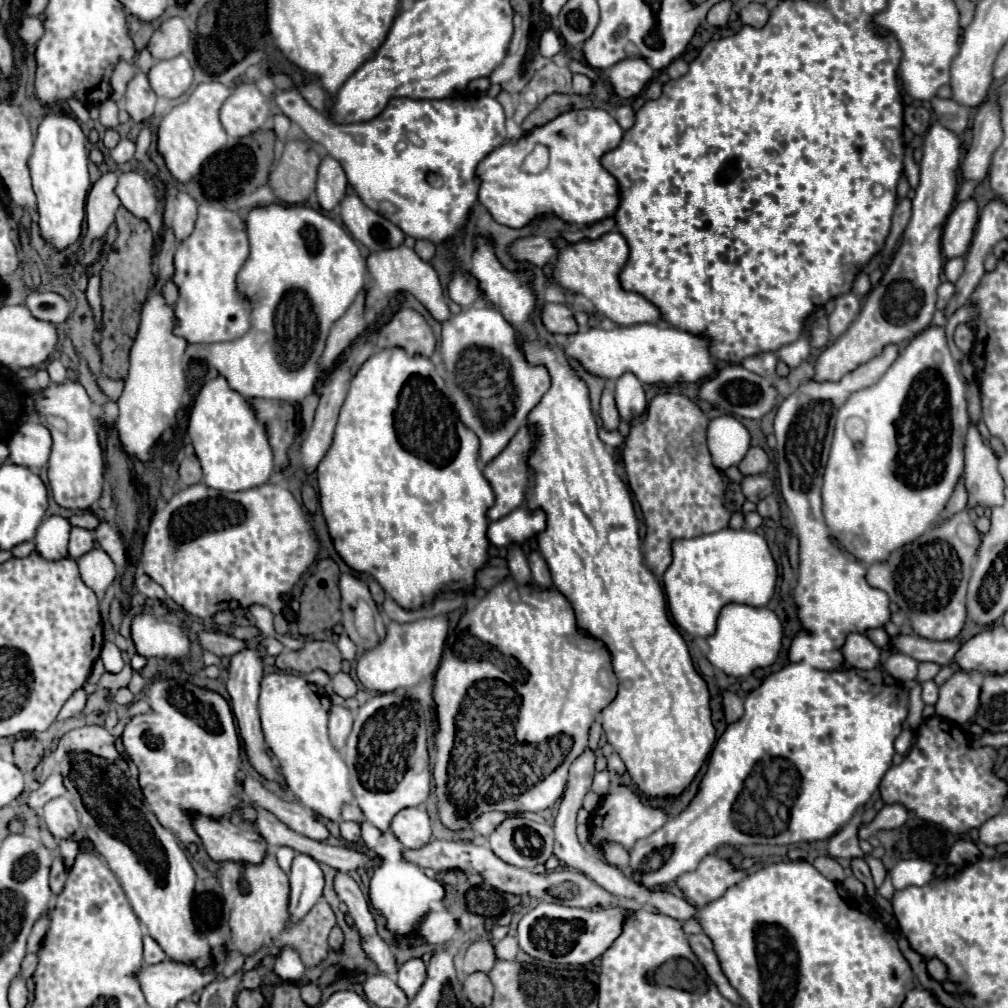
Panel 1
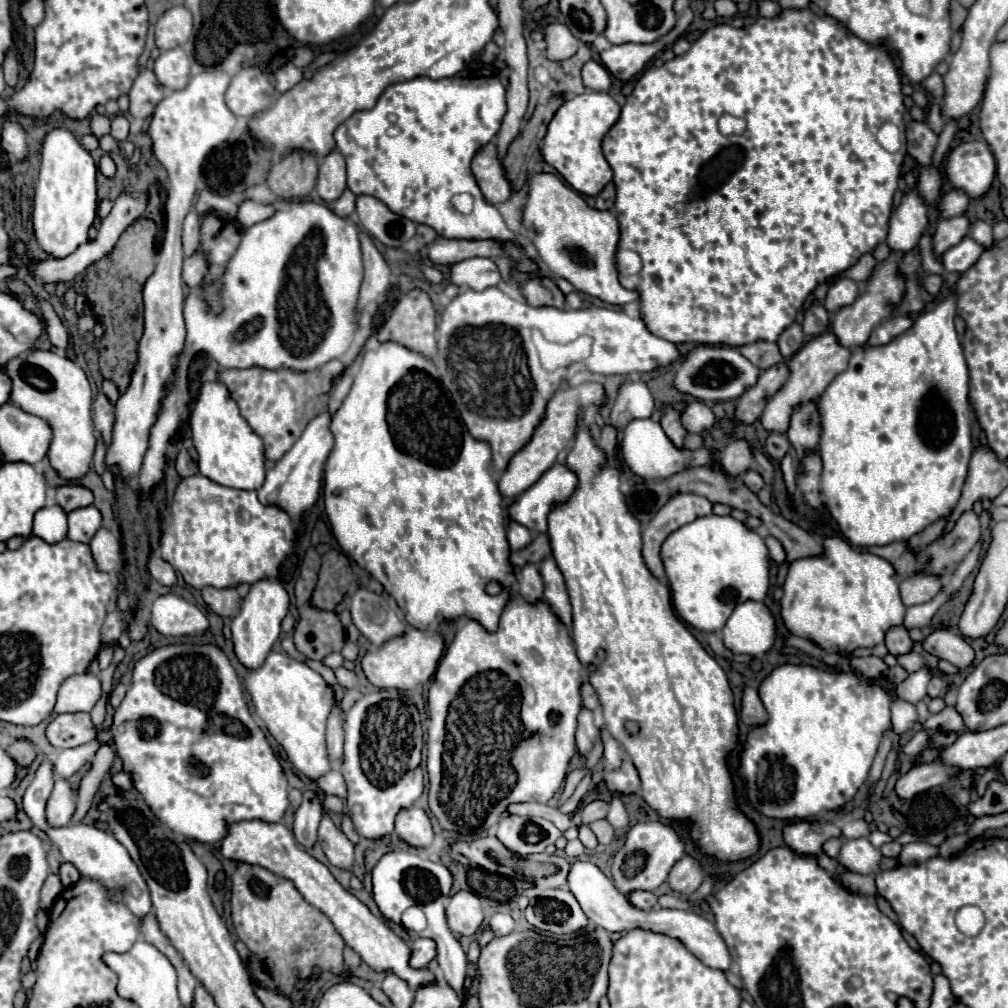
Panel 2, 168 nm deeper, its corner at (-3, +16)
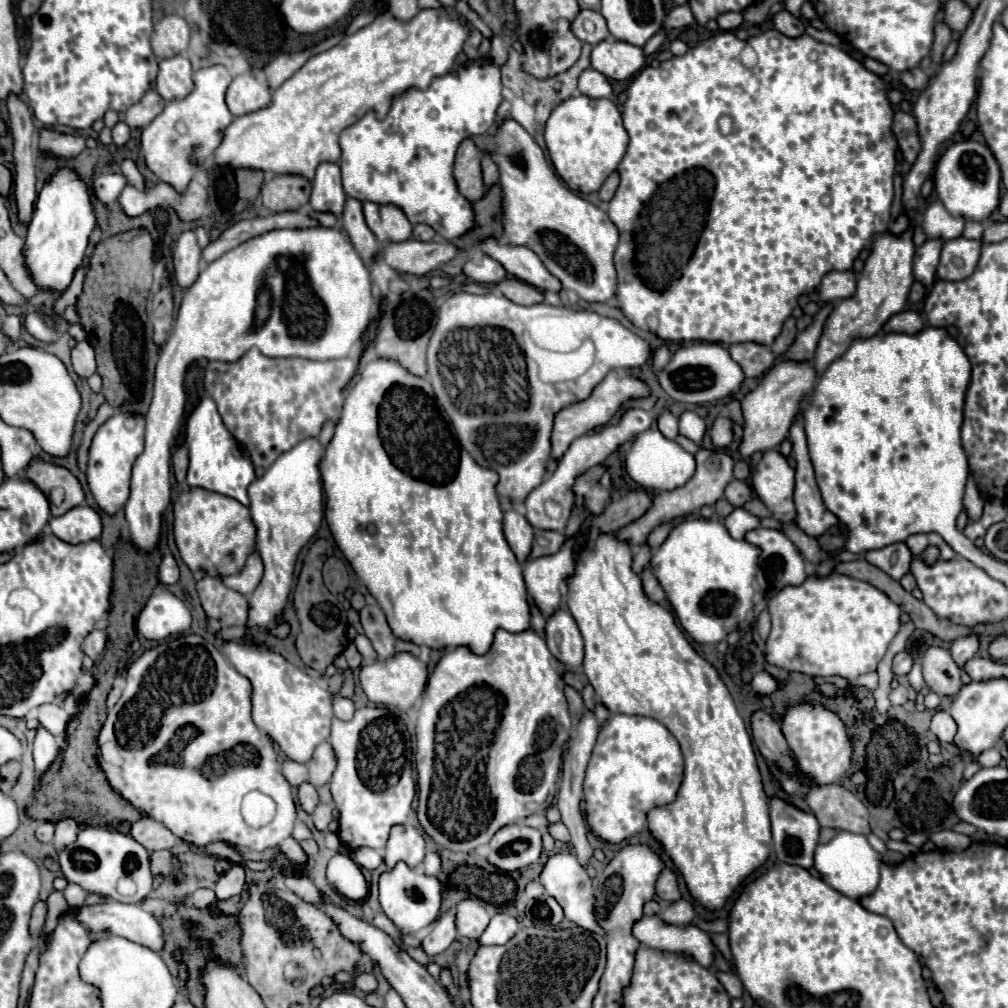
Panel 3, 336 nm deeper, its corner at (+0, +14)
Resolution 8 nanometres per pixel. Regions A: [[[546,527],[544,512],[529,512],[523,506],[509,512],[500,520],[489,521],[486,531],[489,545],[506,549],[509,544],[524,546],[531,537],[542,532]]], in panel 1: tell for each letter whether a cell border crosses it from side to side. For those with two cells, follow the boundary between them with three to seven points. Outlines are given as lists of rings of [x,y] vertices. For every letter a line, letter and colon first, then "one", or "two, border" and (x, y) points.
A: one

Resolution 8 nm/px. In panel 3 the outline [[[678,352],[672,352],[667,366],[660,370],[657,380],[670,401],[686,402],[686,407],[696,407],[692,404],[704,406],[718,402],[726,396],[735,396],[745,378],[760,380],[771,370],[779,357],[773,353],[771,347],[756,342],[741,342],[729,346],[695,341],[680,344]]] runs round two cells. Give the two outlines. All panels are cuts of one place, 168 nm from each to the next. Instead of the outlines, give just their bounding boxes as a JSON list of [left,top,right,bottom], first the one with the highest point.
[[657,341,747,407],[727,342,779,380]]

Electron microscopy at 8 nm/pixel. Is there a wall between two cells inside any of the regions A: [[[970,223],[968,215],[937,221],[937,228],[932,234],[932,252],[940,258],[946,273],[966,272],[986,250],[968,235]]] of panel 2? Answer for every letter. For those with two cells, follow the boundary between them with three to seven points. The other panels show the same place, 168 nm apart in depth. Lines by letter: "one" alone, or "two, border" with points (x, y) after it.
A: two, border (967, 235), (949, 247), (940, 257)

